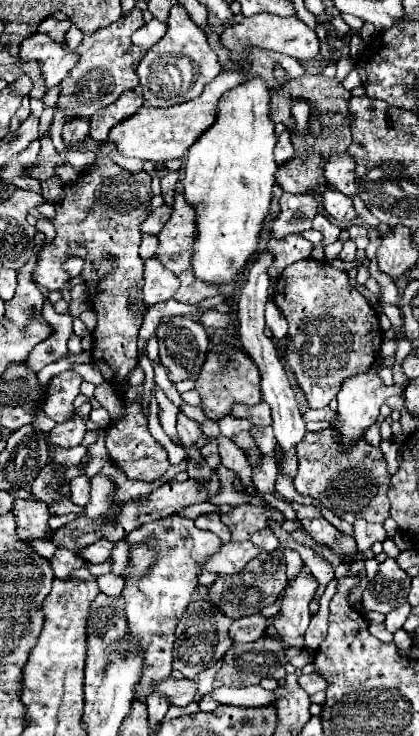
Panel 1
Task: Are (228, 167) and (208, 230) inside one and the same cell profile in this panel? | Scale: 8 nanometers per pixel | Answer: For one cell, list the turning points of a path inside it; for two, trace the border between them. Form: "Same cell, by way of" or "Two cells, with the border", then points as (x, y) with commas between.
Same cell, by way of (215, 199)

